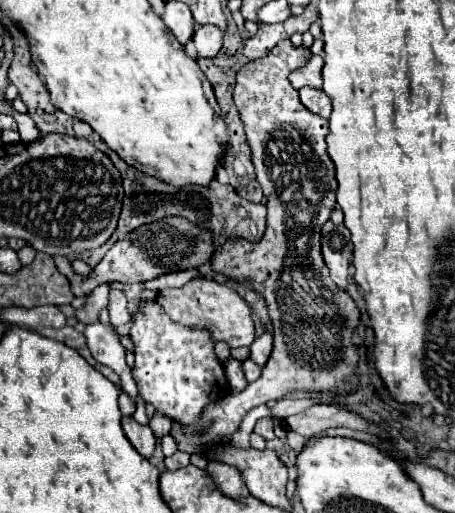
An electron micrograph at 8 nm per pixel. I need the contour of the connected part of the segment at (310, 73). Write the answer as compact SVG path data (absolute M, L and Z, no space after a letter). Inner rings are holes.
M314 55L308 65L296 69L290 73L290 81L296 89L300 87L316 87L316 89L322 89L322 63L324 59L320 55Z

